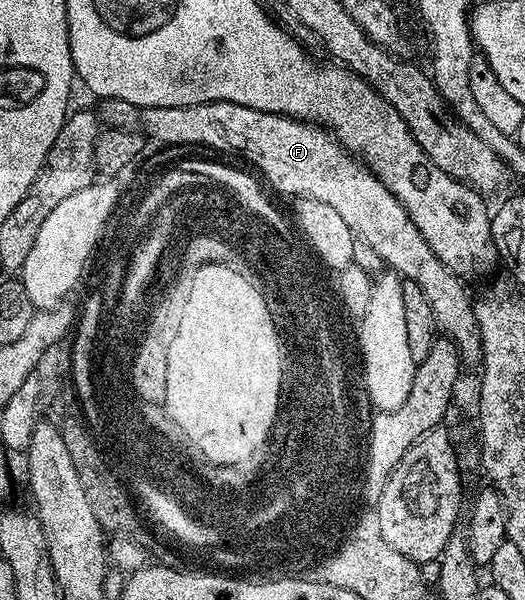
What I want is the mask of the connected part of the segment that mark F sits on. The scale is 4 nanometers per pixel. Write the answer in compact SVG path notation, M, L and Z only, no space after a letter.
M103 100L96 112L103 126L112 129L130 129L140 120L141 130L147 138L154 141L163 141L166 145L211 145L222 153L239 153L246 161L251 161L260 172L266 176L266 181L278 193L295 193L295 198L311 197L320 203L328 203L328 207L336 207L336 215L344 218L344 223L353 231L355 238L364 240L380 255L383 266L389 267L399 277L420 283L420 291L428 298L432 307L434 324L444 332L445 340L451 341L458 348L458 355L463 366L481 366L482 363L482 340L478 334L478 324L474 314L474 301L466 294L463 278L459 277L428 247L424 235L412 223L408 211L380 183L375 173L371 173L361 160L350 150L345 149L334 136L327 130L308 121L297 121L294 117L285 117L279 113L265 113L256 111L252 107L240 107L240 103L231 101L210 101L206 105L185 105L184 107L152 107L151 109L139 109L132 103L123 101Z

